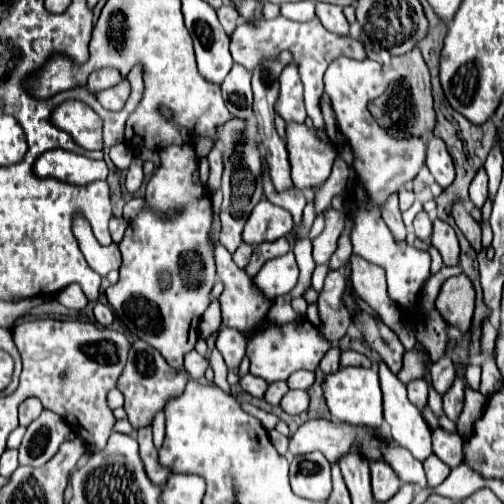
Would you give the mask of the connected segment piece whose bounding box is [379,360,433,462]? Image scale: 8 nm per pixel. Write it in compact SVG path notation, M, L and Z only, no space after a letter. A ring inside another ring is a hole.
M379 360L379 382L381 382L381 390L383 390L383 412L385 412L385 422L389 424L389 434L391 438L407 448L417 460L425 460L427 456L431 456L431 428L427 426L427 422L423 422L423 416L419 414L417 406L409 402L407 398L407 388L405 384L387 368L387 364L383 364Z

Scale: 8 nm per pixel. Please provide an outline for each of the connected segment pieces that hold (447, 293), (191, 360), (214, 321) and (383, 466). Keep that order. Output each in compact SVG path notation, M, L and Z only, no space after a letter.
M463 272L459 276L449 278L441 286L435 306L451 326L457 326L461 330L469 330L473 310L475 310L473 282Z
M193 350L193 352L189 352L189 354L185 356L185 370L191 374L191 378L193 378L193 380L203 378L203 376L205 376L207 366L209 366L209 362L207 362L201 354L197 354L195 350Z
M217 300L211 302L209 310L203 314L201 318L201 324L199 324L199 332L201 332L201 338L207 340L211 334L219 332L221 330L221 312L219 312L219 304Z
M371 462L371 486L377 502L389 500L401 486L399 476L387 462Z

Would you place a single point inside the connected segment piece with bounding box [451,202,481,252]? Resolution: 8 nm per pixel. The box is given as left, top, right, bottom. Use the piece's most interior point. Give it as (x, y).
(467, 225)

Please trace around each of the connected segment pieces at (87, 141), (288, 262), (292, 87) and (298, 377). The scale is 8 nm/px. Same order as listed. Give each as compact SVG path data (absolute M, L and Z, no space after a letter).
M65 102L53 112L53 122L57 128L71 134L79 146L87 150L102 150L102 120L83 102Z
M287 252L285 256L269 260L253 278L253 282L263 290L267 298L275 300L277 296L285 296L295 288L297 276L299 276L299 268L295 256L293 252Z
M289 64L283 68L279 84L281 84L281 90L279 90L279 100L275 104L277 114L283 116L285 122L303 122L307 118L305 106L303 106L303 84L295 64Z
M299 370L291 374L287 380L289 388L301 388L301 390L307 390L313 382L315 382L315 372L309 372L309 370Z

